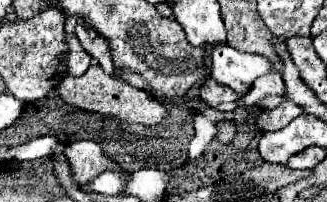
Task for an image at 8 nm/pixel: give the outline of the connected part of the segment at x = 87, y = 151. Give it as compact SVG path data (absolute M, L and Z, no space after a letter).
M82 140L82 142L74 142L70 146L66 146L64 150L70 168L72 168L72 178L78 182L78 186L84 186L88 180L92 180L94 176L98 176L104 170L114 170L120 172L124 176L130 176L128 172L124 172L116 162L108 160L108 156L104 156L100 144L92 142L92 140Z

